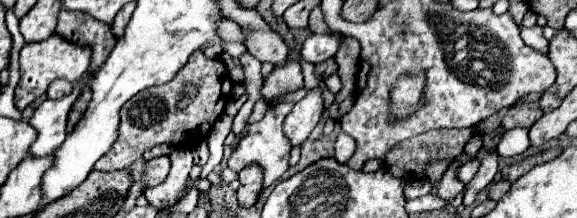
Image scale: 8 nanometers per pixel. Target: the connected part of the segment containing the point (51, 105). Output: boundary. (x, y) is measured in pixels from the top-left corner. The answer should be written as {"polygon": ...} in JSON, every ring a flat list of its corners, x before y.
{"polygon":[[93,72,91,76,83,76,83,80,77,82,77,86,73,88,71,94,59,98,59,100,45,100,33,114,33,118,29,120,39,136,35,140,35,144,31,146,31,152,33,156,47,156,47,154,53,154,55,148,59,148,59,144,63,144,63,140,67,138,65,134,65,126,67,126,67,118,69,118,69,112,75,104,75,100,79,98,79,92,83,92,83,84,89,84,93,80]]}

